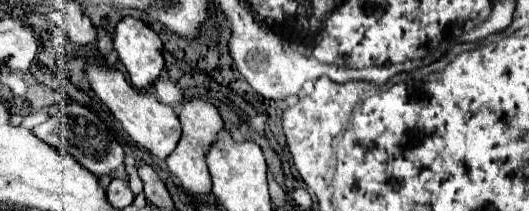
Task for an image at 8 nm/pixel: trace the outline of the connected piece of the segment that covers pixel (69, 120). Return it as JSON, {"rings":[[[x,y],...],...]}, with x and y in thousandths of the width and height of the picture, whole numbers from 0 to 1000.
{"rings":[[[129,493],[129,521],[117,521],[113,540],[95,550],[83,588],[68,597],[64,635],[91,692],[132,720],[163,806],[170,806],[181,834],[208,825],[208,834],[231,844],[231,853],[242,844],[242,825],[234,806],[231,692],[216,664],[216,645],[204,626],[204,607],[193,588],[193,569],[155,493]]]}

